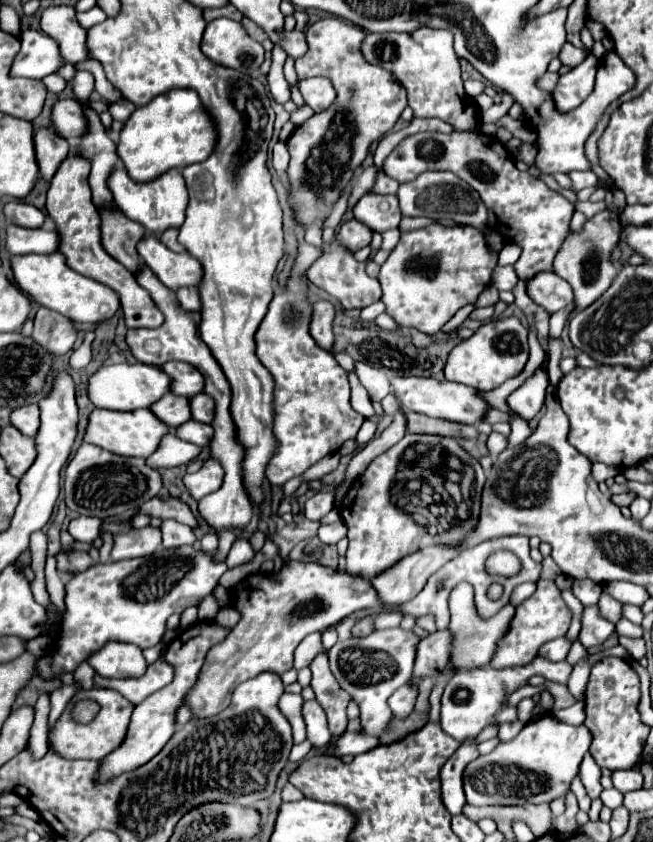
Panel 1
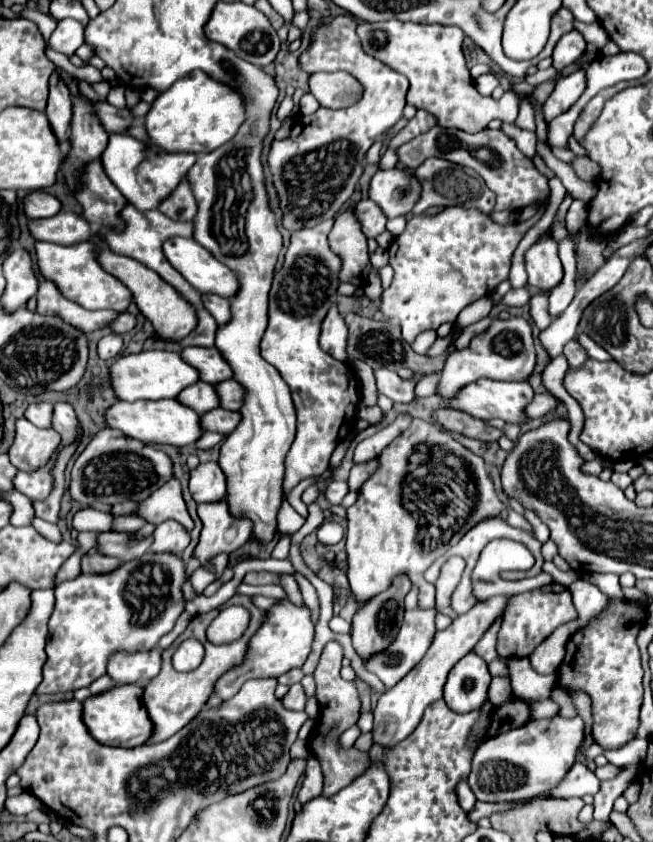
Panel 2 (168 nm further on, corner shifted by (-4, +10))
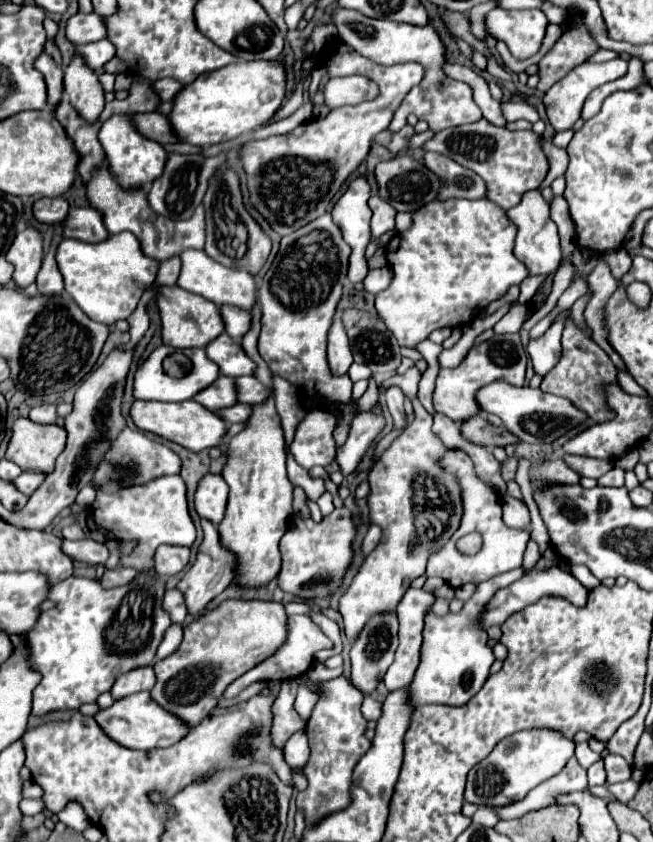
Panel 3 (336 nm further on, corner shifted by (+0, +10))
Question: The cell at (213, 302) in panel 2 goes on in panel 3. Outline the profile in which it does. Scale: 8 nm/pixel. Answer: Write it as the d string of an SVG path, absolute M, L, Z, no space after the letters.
M221 305L221 315L225 323L225 333L231 335L231 339L239 339L247 333L251 325L251 315L245 309L233 307L233 305Z

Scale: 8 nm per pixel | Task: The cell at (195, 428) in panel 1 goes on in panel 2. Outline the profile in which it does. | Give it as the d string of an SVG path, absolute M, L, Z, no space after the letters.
M217 407L215 411L209 411L203 415L203 429L205 431L219 431L219 433L231 433L241 421L239 411L229 411L223 407Z

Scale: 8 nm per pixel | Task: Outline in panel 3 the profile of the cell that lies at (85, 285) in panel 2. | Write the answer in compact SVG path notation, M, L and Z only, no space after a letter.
M127 231L111 235L101 243L63 239L55 251L55 259L65 281L65 291L91 319L105 325L111 325L117 319L127 319L133 313L143 289L155 281L159 269L159 263L147 259L139 249L137 237Z

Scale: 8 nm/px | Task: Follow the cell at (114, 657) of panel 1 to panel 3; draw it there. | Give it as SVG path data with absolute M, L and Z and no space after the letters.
M139 667L135 671L127 671L127 673L119 675L119 679L111 687L111 695L113 695L113 699L121 699L131 693L149 691L153 685L155 685L153 667Z

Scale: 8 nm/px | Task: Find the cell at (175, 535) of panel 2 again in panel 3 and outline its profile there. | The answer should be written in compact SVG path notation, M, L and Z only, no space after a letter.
M163 545L155 551L155 573L169 577L179 573L189 563L189 547Z

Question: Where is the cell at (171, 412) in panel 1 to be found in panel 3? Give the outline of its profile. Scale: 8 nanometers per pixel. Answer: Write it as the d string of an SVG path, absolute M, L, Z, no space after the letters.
M221 375L219 379L215 379L215 383L211 383L211 387L205 387L193 399L197 403L203 403L203 407L207 407L209 411L219 411L223 407L231 407L237 403L235 383L231 377Z

